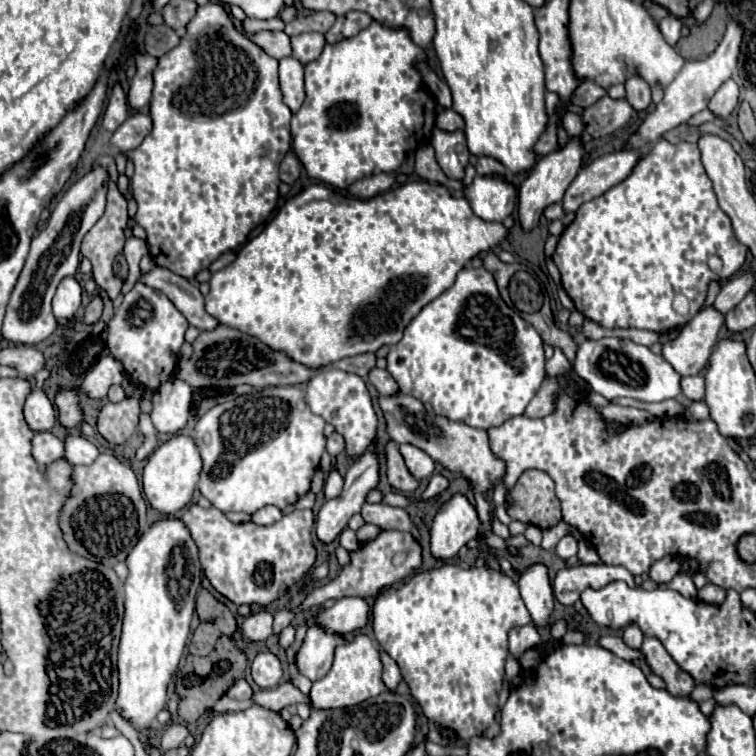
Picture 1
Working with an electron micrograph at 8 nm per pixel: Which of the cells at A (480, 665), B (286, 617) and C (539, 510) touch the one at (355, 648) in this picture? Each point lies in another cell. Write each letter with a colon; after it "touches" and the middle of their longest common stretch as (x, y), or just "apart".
A: touches (377, 644)
B: apart
C: apart

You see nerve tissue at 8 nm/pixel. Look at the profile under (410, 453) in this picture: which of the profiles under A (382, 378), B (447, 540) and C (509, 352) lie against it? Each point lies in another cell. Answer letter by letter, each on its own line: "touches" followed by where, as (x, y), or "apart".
A: apart
B: apart
C: apart

